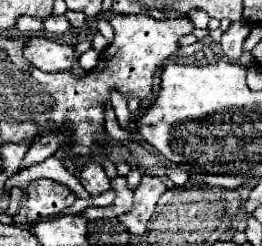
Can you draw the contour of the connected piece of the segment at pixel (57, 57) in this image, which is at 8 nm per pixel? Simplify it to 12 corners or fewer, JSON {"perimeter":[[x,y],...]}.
{"perimeter":[[48,38],[24,42],[24,58],[42,72],[64,72],[74,48]]}

